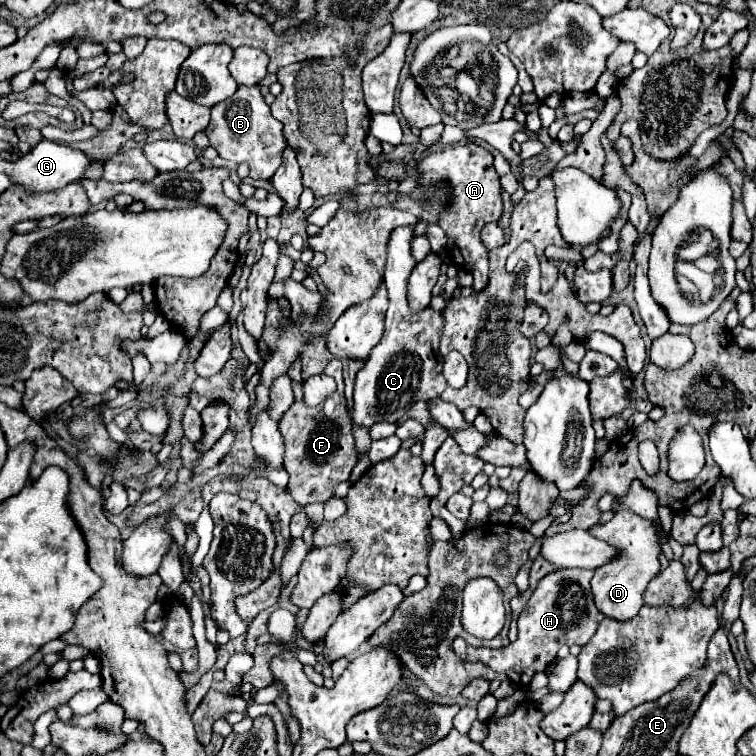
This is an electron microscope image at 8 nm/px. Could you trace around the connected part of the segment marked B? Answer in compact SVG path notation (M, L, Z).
M239 86L239 90L225 102L211 108L211 122L205 130L211 146L217 150L219 158L233 164L245 162L251 168L251 178L269 180L281 166L281 154L287 148L283 136L283 124L271 116L259 86Z

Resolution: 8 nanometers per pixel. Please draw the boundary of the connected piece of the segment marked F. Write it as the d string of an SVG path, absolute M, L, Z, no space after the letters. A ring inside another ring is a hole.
M337 390L333 398L333 406L327 406L325 400L315 408L309 408L301 400L297 400L279 422L285 440L283 468L289 474L287 490L293 496L293 500L301 506L329 500L335 486L347 480L351 476L353 466L357 464L357 452L351 438L351 420L343 390Z

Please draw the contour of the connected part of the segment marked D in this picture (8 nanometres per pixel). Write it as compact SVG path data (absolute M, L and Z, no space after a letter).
M619 510L607 524L603 524L603 526L597 524L589 532L619 548L619 556L615 560L611 560L609 564L597 568L595 576L591 580L591 592L595 598L597 610L603 612L603 616L619 620L619 622L635 618L639 608L643 606L643 592L645 592L649 580L661 568L659 566L661 526L653 526L653 522L633 514L629 510Z

